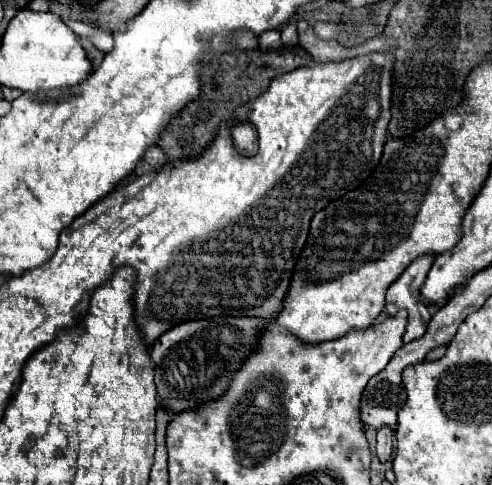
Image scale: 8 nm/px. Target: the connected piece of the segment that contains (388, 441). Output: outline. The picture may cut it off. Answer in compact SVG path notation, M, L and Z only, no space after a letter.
M381 427L379 433L377 433L377 445L375 445L375 453L377 453L377 459L381 463L387 463L393 455L393 431L389 427Z

